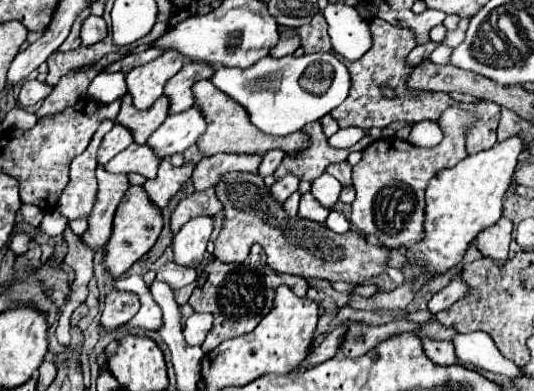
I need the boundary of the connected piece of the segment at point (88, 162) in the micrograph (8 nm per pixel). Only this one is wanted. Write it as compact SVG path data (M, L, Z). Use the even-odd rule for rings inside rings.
M112 121L102 123L98 131L94 133L88 149L78 155L70 163L70 181L66 185L66 191L62 191L58 199L58 213L62 213L66 219L88 219L94 207L94 201L98 197L98 181L96 181L96 167L98 167L98 149L102 143L102 137L114 127Z

